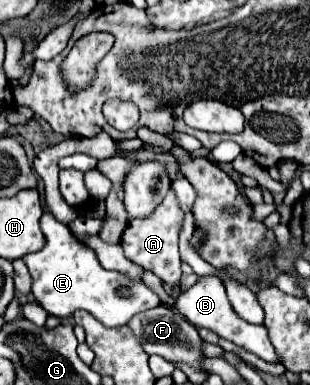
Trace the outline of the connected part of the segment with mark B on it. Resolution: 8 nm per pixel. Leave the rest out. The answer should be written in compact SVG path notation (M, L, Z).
M202 276L198 278L198 282L186 290L184 294L178 294L178 298L174 298L174 310L178 310L182 316L186 316L194 326L204 326L214 330L218 336L246 348L248 352L264 358L266 362L280 362L280 356L276 354L270 338L268 338L268 330L264 326L252 326L248 322L244 322L230 306L224 284L218 276Z

